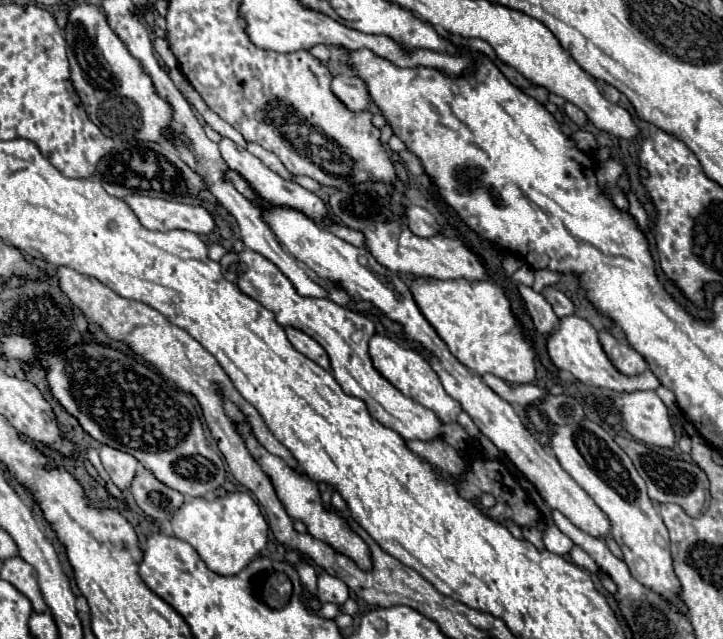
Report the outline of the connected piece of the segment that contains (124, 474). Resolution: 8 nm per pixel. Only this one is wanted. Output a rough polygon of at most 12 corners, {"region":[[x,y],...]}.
{"region":[[110,446],[100,460],[112,482],[128,490],[138,472],[138,460]]}

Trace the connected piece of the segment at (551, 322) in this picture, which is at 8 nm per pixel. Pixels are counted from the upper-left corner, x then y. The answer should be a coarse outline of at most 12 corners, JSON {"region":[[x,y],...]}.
{"region":[[518,286],[534,326],[544,336],[558,328],[550,302],[530,286]]}

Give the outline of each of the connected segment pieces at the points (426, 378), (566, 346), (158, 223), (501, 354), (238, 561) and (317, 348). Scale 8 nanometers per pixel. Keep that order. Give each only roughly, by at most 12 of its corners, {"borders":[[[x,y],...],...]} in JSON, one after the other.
{"borders":[[[374,334],[370,358],[392,386],[442,420],[460,404],[418,352]],[[578,316],[560,320],[548,338],[558,370],[614,392],[656,390],[646,370],[614,368],[598,332]],[[126,196],[148,230],[214,232],[202,206]],[[418,278],[412,296],[476,374],[536,378],[496,282]],[[248,492],[188,498],[172,516],[220,576],[234,576],[268,544]],[[286,328],[290,344],[330,370],[328,354],[302,330]]]}

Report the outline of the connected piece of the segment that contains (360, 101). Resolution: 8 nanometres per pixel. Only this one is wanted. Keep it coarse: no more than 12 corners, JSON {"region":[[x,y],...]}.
{"region":[[356,74],[336,76],[332,92],[352,110],[368,110],[370,94]]}

